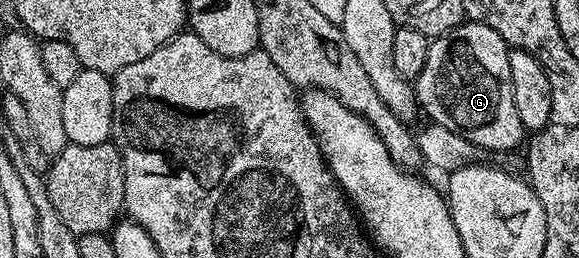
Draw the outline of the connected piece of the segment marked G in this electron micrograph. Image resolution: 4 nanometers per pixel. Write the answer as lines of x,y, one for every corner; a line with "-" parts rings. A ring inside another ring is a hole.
465,20
458,27
454,27
448,33
443,33
441,37
435,38
428,46
428,54
426,55
426,67
422,67
422,71
414,78
414,88
416,90
416,99
421,110
428,112
427,120
429,122
441,125
442,127
450,127
458,135
462,135
466,139
470,139
470,143
477,145
481,151
491,151
496,145
504,145
509,151
516,151
525,144
526,130
522,119
518,119
518,110
514,107
514,91
510,87
510,59
508,54
510,47
502,39
502,35
498,35
498,31
494,31
494,27
486,27
477,21

